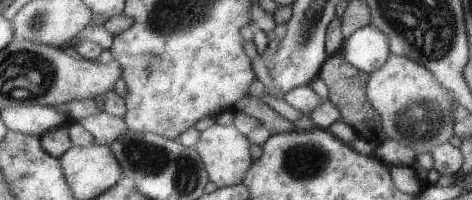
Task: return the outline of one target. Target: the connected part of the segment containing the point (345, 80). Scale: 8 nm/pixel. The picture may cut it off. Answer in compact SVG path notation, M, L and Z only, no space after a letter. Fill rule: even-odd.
M335 53L335 55L329 55L319 69L318 77L325 83L328 90L327 100L339 111L341 120L345 121L350 127L355 129L355 132L360 138L365 137L368 141L371 141L374 145L381 144L387 140L383 129L381 131L375 131L375 129L369 129L375 121L371 119L371 115L377 115L366 97L366 82L369 79L369 74L355 69L353 65L350 65L345 61L342 54Z

